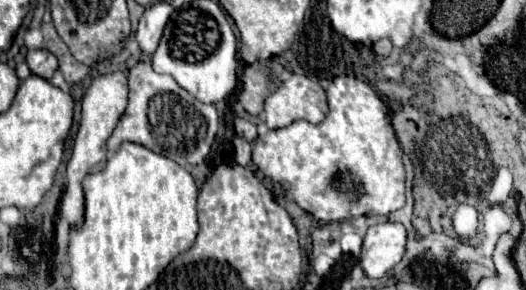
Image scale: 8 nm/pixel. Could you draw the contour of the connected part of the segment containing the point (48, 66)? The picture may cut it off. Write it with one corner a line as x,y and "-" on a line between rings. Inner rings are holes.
30,49
26,55
26,63
30,71
42,79
50,79
58,69
58,59
44,49

